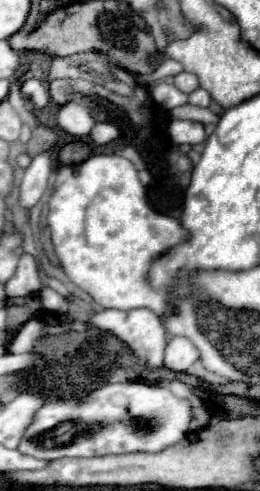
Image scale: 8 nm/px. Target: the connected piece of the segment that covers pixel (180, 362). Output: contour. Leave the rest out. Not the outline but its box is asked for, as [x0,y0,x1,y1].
[164,337,200,371]

